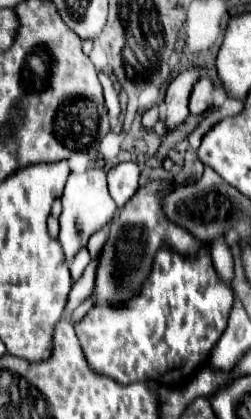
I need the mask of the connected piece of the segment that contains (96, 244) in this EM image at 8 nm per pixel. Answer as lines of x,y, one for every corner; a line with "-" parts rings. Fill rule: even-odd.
100,229
100,233
96,233
96,235
90,237
90,241
88,241
88,251
90,251
92,257
98,257
104,241
106,241
106,231
104,231
104,229

